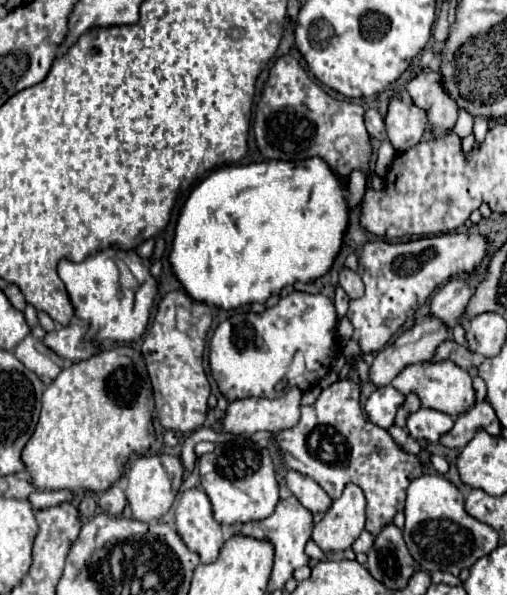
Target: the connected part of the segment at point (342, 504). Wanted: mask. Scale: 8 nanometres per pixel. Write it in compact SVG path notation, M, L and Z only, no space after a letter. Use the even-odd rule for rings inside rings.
M348 484L326 516L314 526L312 540L324 552L344 552L364 530L366 498L360 486Z

